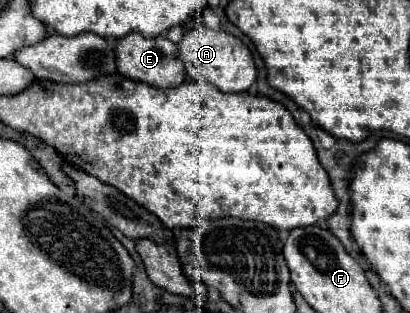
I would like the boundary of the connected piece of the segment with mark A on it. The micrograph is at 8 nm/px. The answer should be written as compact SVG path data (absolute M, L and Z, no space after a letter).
M196 26L184 32L180 44L178 44L178 55L186 64L186 74L194 80L214 84L222 92L246 92L254 80L256 80L256 66L252 60L250 50L246 44L222 30L210 30L208 26Z

